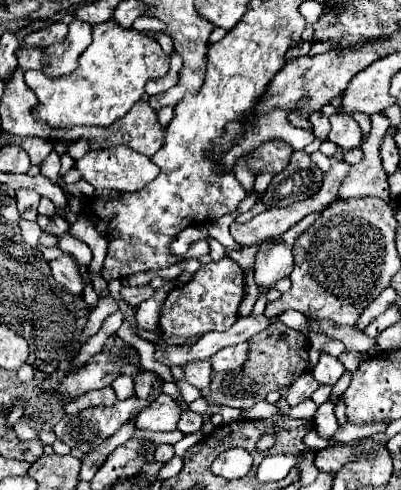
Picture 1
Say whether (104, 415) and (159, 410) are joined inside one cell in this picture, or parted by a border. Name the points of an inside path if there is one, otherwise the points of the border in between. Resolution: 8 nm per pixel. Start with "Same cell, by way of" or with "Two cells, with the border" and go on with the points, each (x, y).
Two cells, with the border (134, 420), (134, 417), (137, 416), (139, 410), (142, 410), (143, 408), (150, 406), (162, 393)

